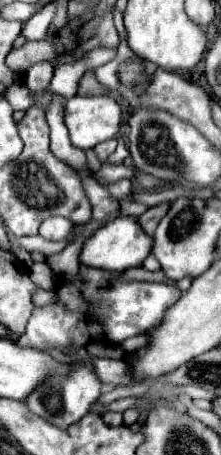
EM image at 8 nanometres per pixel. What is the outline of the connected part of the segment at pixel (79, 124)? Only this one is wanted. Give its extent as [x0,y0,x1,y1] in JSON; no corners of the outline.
[64,96,120,150]

